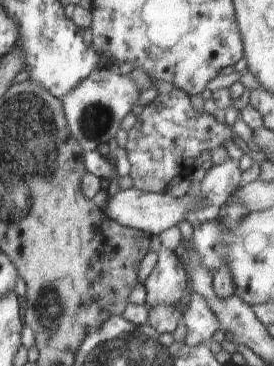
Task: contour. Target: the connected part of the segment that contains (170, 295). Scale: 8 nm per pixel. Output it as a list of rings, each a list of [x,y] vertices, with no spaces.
[[[161,248],[157,252],[157,263],[148,278],[144,281],[145,306],[174,304],[182,299],[187,305],[191,298],[187,290],[188,275],[179,261],[180,257],[173,250]]]

